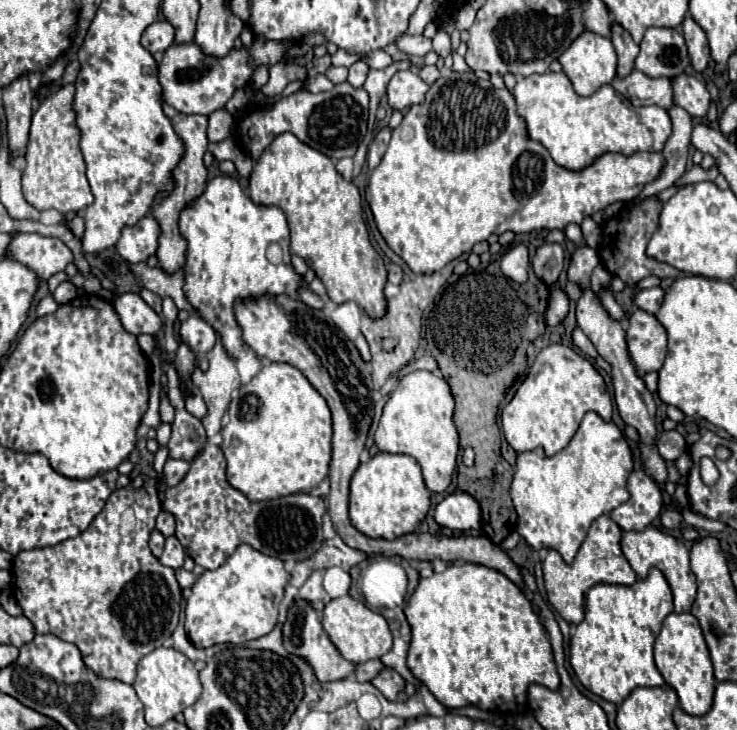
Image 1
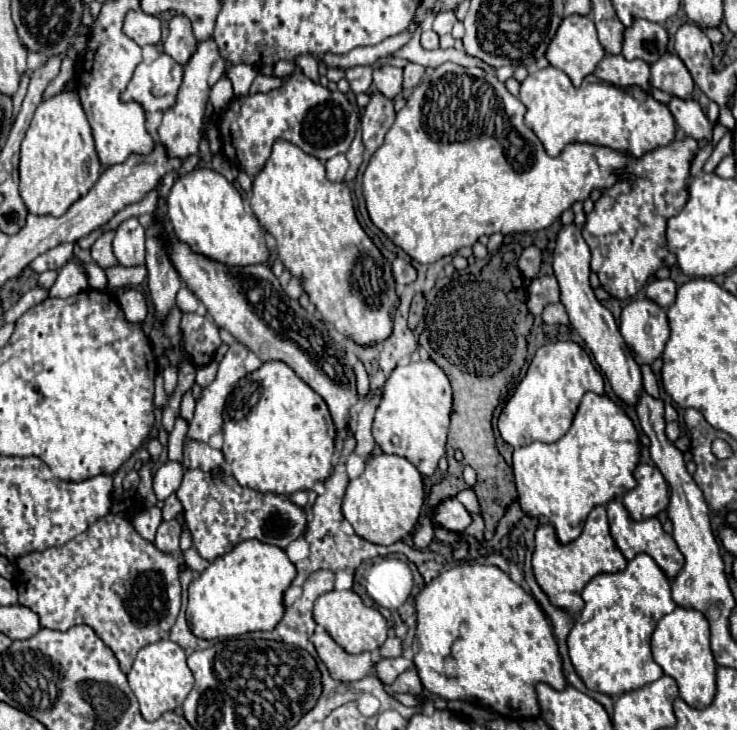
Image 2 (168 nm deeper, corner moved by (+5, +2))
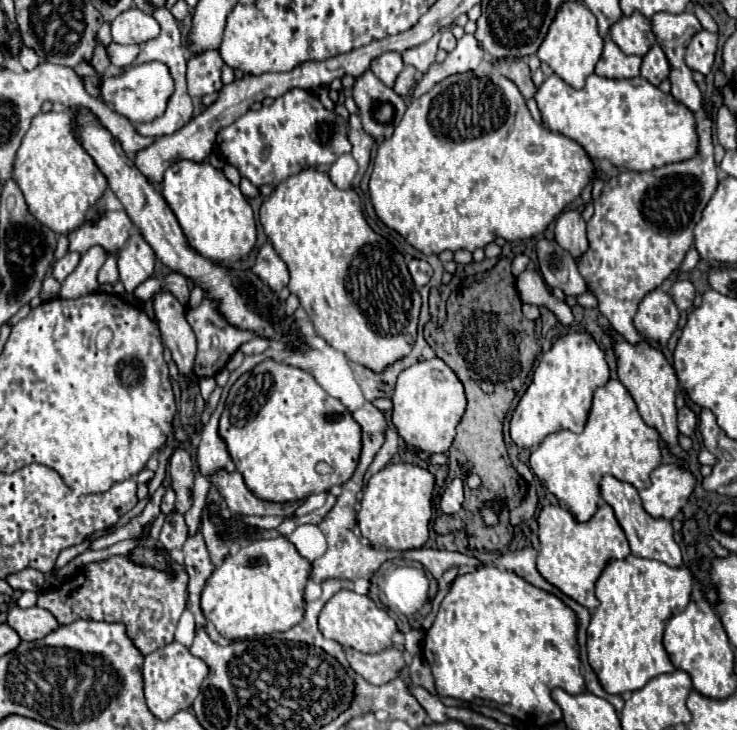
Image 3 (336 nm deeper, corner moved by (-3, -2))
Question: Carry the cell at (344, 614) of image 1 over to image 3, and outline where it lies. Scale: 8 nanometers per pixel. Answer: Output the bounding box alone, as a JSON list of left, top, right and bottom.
[318,589,396,653]

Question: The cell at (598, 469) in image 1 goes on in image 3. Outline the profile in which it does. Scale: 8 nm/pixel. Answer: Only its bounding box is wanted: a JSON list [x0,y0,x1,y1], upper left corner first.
[530,379,662,521]

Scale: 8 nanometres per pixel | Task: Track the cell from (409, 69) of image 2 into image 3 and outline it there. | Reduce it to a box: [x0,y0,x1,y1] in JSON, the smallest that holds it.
[394,65,416,97]

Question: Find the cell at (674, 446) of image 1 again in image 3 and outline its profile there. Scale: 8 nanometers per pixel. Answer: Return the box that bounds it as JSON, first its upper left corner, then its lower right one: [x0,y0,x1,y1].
[678,407,698,435]

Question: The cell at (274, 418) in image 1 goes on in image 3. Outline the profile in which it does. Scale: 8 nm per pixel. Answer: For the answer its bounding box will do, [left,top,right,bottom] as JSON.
[218,359,362,503]

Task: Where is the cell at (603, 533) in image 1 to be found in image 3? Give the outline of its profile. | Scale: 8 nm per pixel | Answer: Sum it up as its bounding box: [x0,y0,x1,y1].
[538,503,630,611]

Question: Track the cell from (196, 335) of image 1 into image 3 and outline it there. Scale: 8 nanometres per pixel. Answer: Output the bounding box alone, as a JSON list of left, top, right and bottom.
[186,297,254,377]

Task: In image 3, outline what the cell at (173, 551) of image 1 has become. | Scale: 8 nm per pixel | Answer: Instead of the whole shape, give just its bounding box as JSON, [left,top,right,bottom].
[160,513,188,551]

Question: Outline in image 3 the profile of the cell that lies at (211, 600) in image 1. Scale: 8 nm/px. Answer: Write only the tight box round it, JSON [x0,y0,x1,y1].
[202,535,310,641]

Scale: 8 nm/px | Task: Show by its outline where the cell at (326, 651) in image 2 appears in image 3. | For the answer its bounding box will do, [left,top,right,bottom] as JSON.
[346,647,406,685]

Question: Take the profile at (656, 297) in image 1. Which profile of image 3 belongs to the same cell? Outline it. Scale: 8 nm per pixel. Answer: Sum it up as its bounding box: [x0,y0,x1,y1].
[668,281,694,311]

